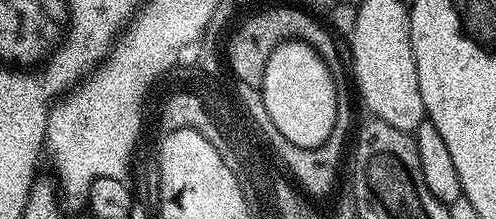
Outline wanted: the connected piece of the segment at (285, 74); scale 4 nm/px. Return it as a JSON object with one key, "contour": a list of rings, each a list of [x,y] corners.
{"contour":[[[285,40],[282,44],[276,45],[274,50],[269,54],[267,59],[267,65],[265,66],[265,74],[263,75],[263,82],[261,85],[261,91],[263,93],[263,100],[265,109],[269,112],[269,118],[273,120],[273,125],[277,126],[277,130],[281,132],[289,140],[293,142],[293,146],[305,146],[305,147],[317,147],[321,146],[329,138],[329,134],[337,127],[337,121],[335,119],[339,116],[339,107],[341,107],[341,101],[338,96],[335,95],[335,83],[331,77],[331,71],[325,66],[325,62],[321,59],[316,52],[313,51],[308,44],[303,43],[302,40]]]}

